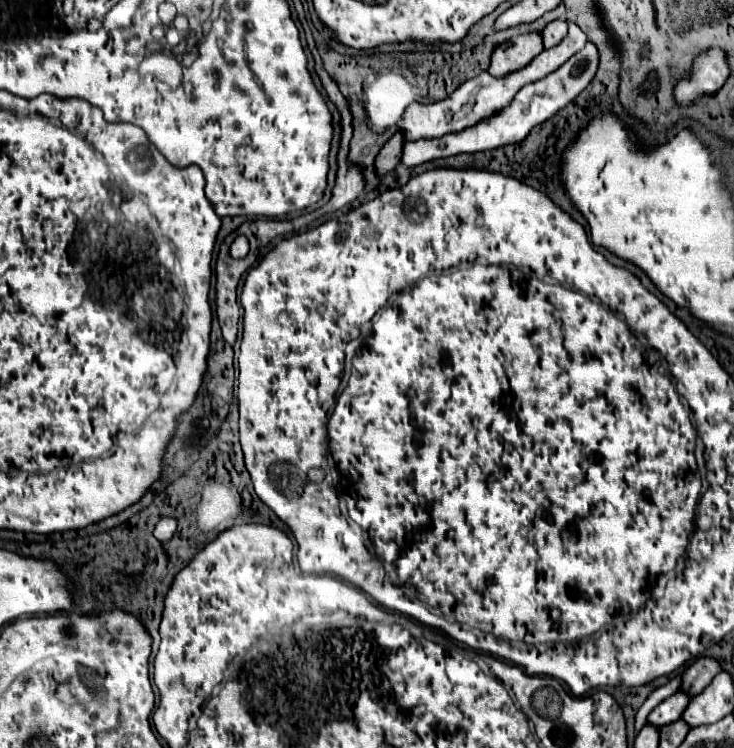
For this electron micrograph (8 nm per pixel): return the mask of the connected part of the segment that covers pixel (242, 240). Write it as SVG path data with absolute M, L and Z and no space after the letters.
M237 235L235 241L229 247L229 255L233 259L243 259L247 253L249 253L249 241L247 241L247 237L245 235Z

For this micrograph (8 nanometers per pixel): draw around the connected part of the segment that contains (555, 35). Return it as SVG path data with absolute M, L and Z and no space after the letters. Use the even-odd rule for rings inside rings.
M563 19L551 21L551 23L543 29L543 33L541 33L541 37L543 37L543 49L551 49L551 47L559 45L559 43L563 41L565 33L567 33L567 23L565 23Z

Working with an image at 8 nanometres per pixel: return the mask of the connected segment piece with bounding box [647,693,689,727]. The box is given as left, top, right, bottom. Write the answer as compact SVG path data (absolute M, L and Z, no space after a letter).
M675 693L669 699L665 699L661 705L657 705L649 717L647 717L647 725L655 725L655 727L663 727L669 725L673 721L677 721L681 717L681 713L685 711L689 703L689 697L685 693Z

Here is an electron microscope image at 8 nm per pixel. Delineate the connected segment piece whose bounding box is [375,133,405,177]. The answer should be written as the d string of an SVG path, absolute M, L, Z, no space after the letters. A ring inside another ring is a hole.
M395 133L387 143L385 147L379 151L379 155L375 157L375 173L377 177L385 175L387 171L393 171L397 165L399 165L399 159L401 159L401 151L403 151L403 135L401 133Z

